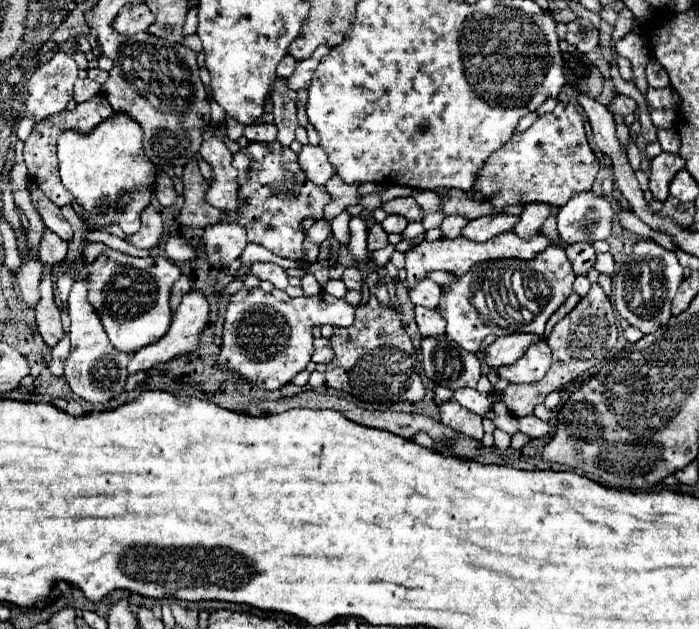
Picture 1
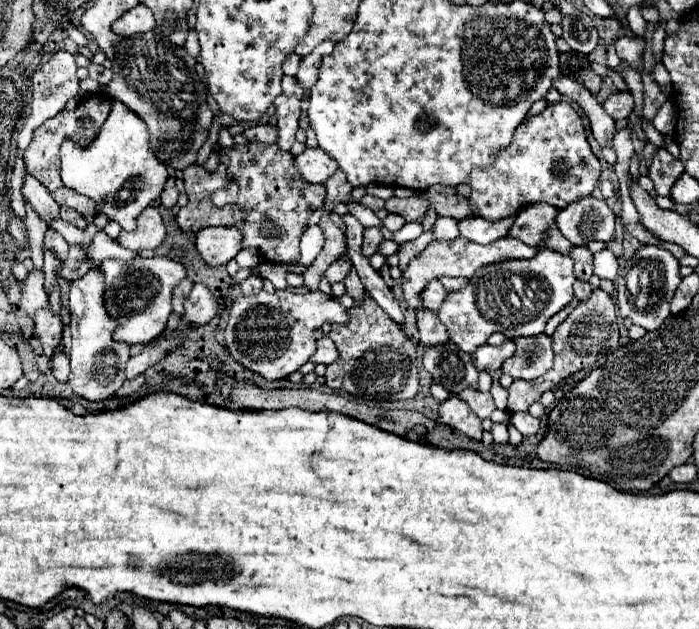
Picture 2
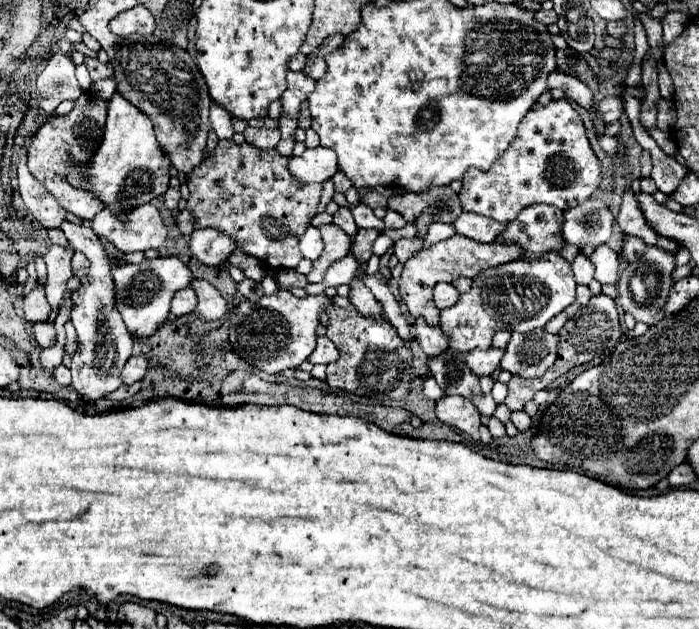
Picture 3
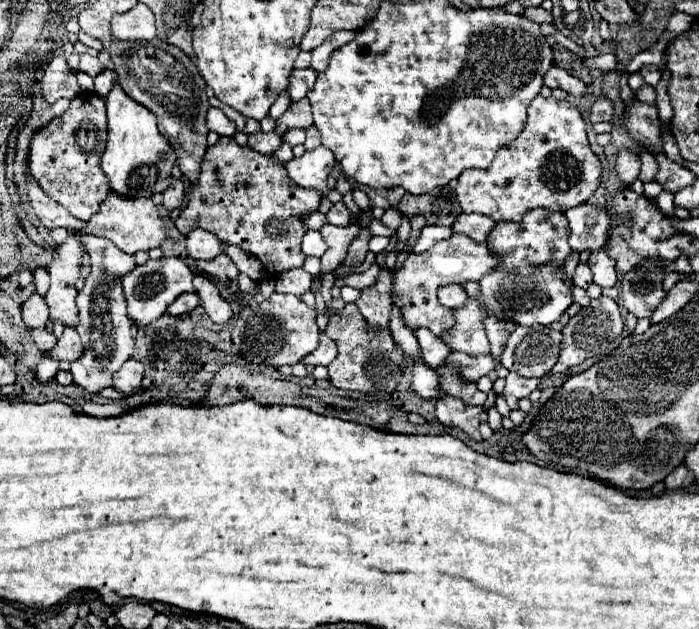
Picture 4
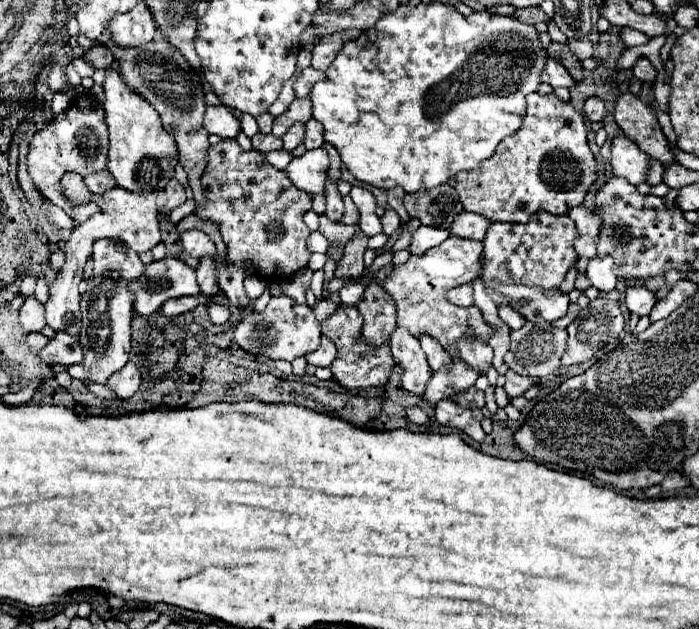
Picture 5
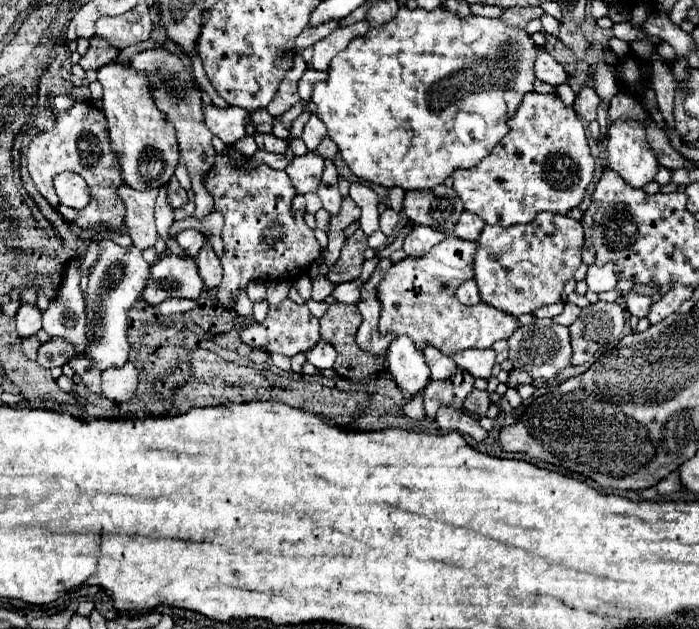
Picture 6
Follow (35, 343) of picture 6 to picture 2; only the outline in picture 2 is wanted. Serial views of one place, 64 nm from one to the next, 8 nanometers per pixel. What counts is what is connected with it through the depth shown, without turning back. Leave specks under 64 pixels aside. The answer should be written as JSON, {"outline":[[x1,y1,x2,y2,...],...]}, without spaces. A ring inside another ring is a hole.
{"outline":[[50,306,40,308,34,314,34,322,36,322,36,336,42,342,42,346,56,348,62,342,62,328,64,328,62,318,54,314]]}

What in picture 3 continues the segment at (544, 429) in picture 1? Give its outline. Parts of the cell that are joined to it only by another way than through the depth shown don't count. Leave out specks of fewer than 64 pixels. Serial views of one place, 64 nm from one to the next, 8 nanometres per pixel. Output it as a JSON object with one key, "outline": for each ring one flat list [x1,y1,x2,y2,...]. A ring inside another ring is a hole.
{"outline":[[512,412,512,418,510,418,512,422,514,422,514,426,520,430,520,432,524,432,524,430,528,430,530,426,532,426,532,418,526,414,526,412]]}

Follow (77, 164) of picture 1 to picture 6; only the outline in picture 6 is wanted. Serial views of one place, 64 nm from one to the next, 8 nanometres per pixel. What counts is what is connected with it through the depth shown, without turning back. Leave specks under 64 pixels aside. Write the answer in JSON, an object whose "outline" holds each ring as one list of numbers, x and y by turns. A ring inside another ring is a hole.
{"outline":[[110,62,98,70,98,82,104,88,102,102,110,132,110,144,114,156,118,158,124,184,134,190,152,190,166,186,180,162,180,154,174,126,166,122,164,114,154,106,154,100,150,98,148,78,130,66]]}

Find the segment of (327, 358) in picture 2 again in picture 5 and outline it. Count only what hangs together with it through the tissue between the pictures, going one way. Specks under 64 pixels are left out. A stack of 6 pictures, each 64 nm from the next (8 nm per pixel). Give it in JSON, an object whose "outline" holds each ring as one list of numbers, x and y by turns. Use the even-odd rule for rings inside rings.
{"outline":[[322,336,322,344,318,350,310,352,304,356,308,360,308,364,314,364,314,366,330,366,336,358,336,346,332,340,328,340,326,336]]}

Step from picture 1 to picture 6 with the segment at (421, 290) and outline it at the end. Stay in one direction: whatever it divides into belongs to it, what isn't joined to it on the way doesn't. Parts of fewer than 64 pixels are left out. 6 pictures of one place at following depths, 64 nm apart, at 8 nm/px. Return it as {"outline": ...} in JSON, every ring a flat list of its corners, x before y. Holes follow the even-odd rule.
{"outline":[[474,280,464,282,464,284,456,290,456,298,458,298,462,304,478,304,478,302,480,302,480,294,478,294,476,282,474,282]]}

